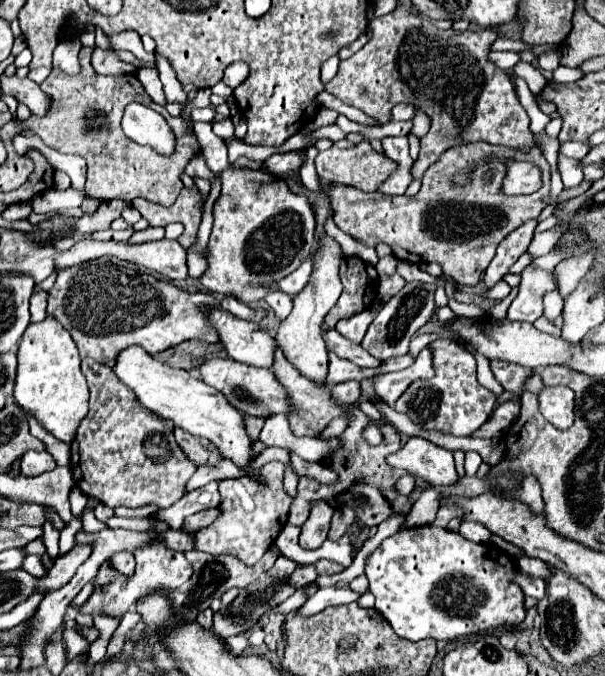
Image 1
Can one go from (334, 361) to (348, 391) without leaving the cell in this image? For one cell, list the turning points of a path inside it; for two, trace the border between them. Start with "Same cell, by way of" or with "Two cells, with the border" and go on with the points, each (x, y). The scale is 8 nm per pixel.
Two cells, with the border (330, 387), (352, 380), (360, 382)

